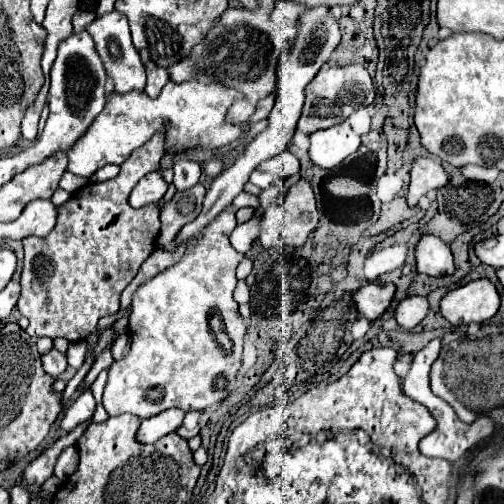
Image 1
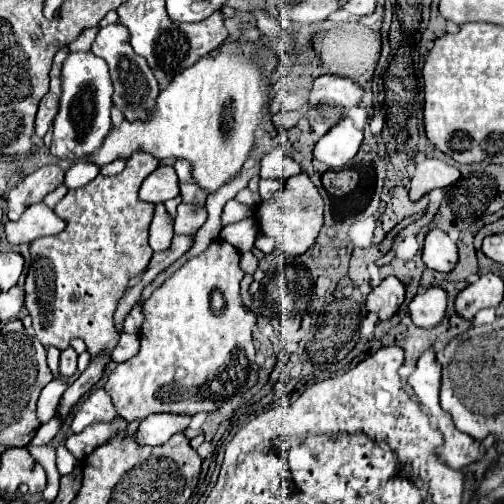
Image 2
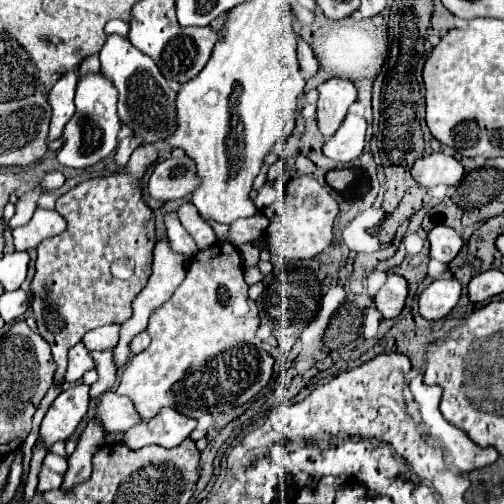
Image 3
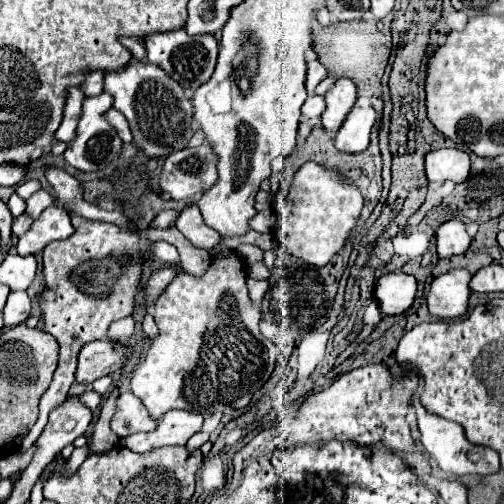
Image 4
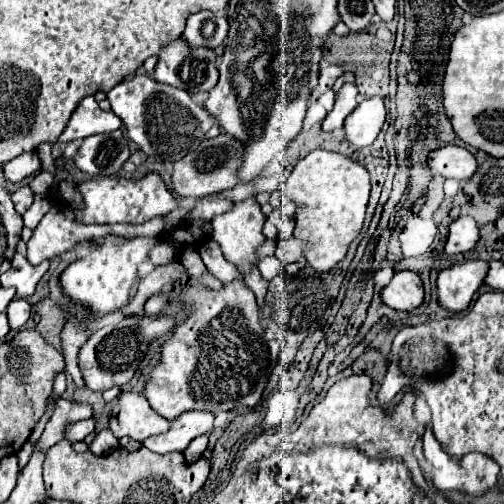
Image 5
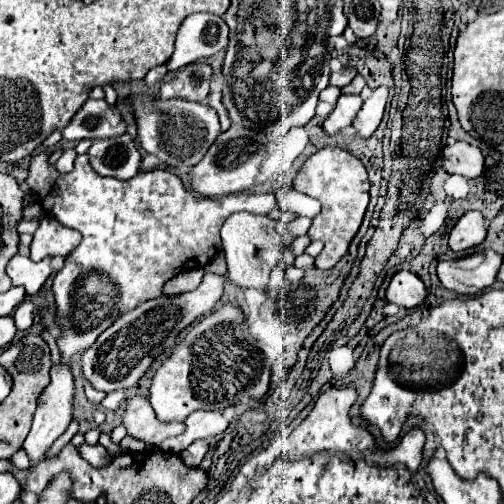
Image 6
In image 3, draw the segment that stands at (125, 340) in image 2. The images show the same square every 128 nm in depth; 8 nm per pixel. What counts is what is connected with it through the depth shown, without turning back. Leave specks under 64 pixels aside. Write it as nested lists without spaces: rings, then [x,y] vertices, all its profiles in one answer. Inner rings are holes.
[[[142,332],[142,334],[138,334],[138,336],[132,338],[132,342],[130,342],[128,348],[130,348],[132,354],[138,354],[140,350],[146,350],[148,344],[150,344],[150,336],[148,336],[148,332]]]

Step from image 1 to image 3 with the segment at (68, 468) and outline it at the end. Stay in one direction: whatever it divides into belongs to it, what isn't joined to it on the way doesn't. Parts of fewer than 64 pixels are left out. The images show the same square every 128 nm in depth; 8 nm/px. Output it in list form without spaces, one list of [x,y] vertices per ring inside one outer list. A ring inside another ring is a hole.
[[[47,453],[43,464],[53,472],[63,472],[64,474],[68,469],[67,457],[58,456],[52,453]]]

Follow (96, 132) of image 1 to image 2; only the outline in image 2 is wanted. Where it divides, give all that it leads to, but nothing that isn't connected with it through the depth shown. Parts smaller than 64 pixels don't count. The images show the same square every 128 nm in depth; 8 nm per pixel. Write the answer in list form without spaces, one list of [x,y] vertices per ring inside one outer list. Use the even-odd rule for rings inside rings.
[[[236,42],[224,44],[216,52],[216,56],[200,58],[192,68],[176,74],[172,82],[160,92],[148,120],[134,120],[134,122],[122,120],[120,126],[112,126],[112,132],[104,138],[104,144],[96,150],[96,154],[88,156],[88,160],[96,166],[104,166],[118,158],[128,160],[134,152],[148,152],[160,160],[186,158],[192,164],[196,184],[202,186],[206,192],[216,192],[220,186],[232,180],[246,162],[248,152],[254,146],[256,136],[260,134],[260,122],[270,104],[270,96],[272,96],[272,84],[266,86],[262,82],[260,68],[250,58],[246,58],[242,50],[238,50]]]

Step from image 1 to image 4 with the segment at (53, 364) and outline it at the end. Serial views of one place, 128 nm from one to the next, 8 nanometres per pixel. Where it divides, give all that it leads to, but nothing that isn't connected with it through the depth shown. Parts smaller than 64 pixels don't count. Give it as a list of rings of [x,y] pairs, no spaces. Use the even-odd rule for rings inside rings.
[[[94,340],[84,344],[78,354],[78,368],[76,368],[76,382],[92,384],[96,378],[114,374],[130,360],[130,348],[120,346],[120,342],[106,342]]]

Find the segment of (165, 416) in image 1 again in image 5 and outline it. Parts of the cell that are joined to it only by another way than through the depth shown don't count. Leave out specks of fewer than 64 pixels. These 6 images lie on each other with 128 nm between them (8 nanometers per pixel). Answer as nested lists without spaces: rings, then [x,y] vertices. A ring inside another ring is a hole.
[[[184,412],[176,420],[170,422],[168,432],[150,436],[148,440],[142,440],[142,446],[156,452],[156,454],[166,454],[166,452],[184,452],[186,446],[202,434],[210,434],[214,428],[214,414],[212,412]]]

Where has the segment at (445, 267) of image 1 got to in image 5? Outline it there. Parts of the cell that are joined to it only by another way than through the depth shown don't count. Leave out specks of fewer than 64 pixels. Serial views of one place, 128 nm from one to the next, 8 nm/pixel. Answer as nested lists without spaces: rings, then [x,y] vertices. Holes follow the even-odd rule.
[[[460,216],[456,218],[448,228],[448,240],[444,246],[446,254],[460,254],[468,252],[478,242],[478,224],[472,216]]]

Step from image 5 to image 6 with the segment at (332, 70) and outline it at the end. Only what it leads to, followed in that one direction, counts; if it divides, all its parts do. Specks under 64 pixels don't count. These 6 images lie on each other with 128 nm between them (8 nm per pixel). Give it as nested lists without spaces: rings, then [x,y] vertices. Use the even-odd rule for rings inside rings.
[[[340,68],[330,74],[330,84],[332,86],[346,86],[348,82],[352,82],[354,76],[356,76],[354,68]]]

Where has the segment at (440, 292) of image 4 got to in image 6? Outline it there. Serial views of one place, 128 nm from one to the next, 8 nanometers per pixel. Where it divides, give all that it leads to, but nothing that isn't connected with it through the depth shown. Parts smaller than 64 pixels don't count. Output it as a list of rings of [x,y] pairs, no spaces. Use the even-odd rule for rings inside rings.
[[[486,250],[480,256],[472,256],[472,262],[470,258],[440,262],[438,278],[446,290],[458,296],[474,296],[494,284],[500,264],[502,256],[492,250]]]

